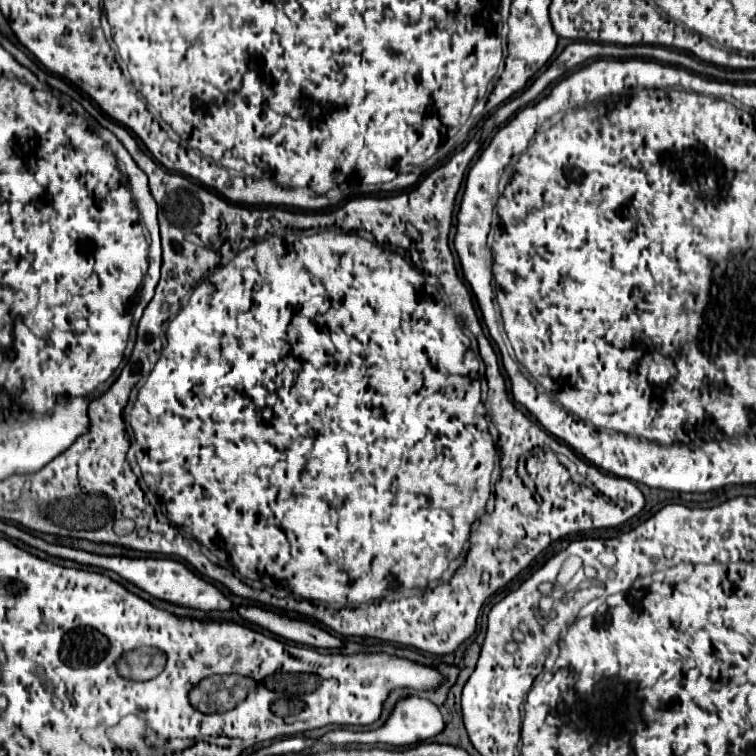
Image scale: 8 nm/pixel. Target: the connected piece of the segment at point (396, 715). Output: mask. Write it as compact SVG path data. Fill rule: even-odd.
M405 698L401 700L393 714L389 716L387 724L383 728L377 730L369 730L369 732L353 732L353 730L333 730L327 732L325 736L319 738L320 741L333 744L333 746L351 746L351 744L385 744L385 746L411 746L429 738L435 738L437 734L441 734L445 730L445 720L439 712L439 708L429 702L427 698Z

